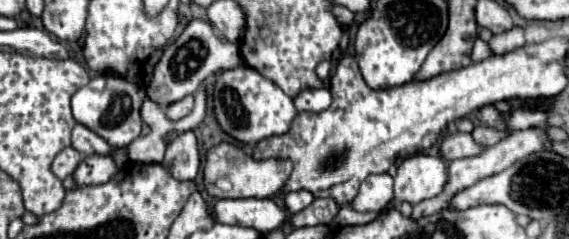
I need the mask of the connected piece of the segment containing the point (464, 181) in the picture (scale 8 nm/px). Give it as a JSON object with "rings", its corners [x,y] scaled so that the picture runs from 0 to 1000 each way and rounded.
{"rings":[[[953,536],[910,544],[910,552],[900,552],[893,577],[879,586],[875,603],[854,619],[844,653],[830,653],[830,661],[812,661],[812,669],[787,678],[787,736],[791,736],[791,745],[787,745],[787,770],[784,770],[780,803],[770,812],[766,828],[759,828],[759,837],[745,837],[745,845],[731,854],[731,862],[724,870],[724,904],[721,904],[721,912],[731,929],[731,921],[738,921],[738,912],[745,912],[745,904],[759,904],[759,895],[773,887],[777,870],[787,862],[787,837],[791,837],[801,803],[808,803],[808,795],[822,787],[822,778],[844,762],[847,745],[858,745],[858,736],[868,736],[868,728],[889,711],[893,695],[900,695],[900,686],[910,678],[914,661],[924,661],[924,653],[935,644],[935,636],[946,636],[946,628],[963,619],[963,586],[967,586],[967,577],[960,569],[960,552],[956,552]]]}

